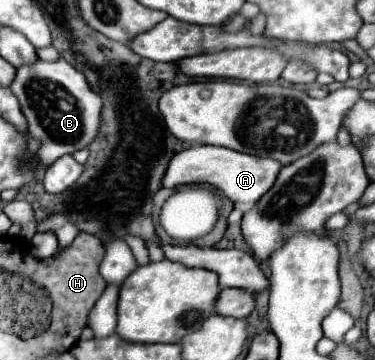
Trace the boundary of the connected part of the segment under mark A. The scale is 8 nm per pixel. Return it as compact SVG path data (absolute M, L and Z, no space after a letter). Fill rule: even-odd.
M196 145L176 153L168 165L168 171L162 179L162 187L174 189L178 185L192 185L192 183L206 183L220 189L230 201L234 203L256 203L264 193L268 193L280 173L282 163L276 163L268 157L256 157L238 153L226 147L212 147L212 145Z

